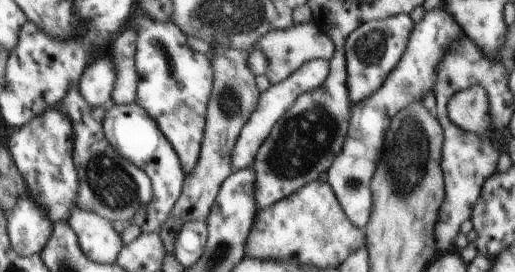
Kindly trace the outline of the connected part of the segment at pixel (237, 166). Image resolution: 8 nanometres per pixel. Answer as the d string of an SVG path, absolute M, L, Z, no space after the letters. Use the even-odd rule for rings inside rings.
M313 59L302 64L295 72L292 72L284 81L272 83L271 86L260 93L257 106L251 113L249 120L243 125L237 137L234 151L232 152L232 167L235 171L251 168L259 147L270 135L273 125L285 114L288 108L293 106L298 96L303 93L312 93L321 88L330 71L330 62L323 59Z

